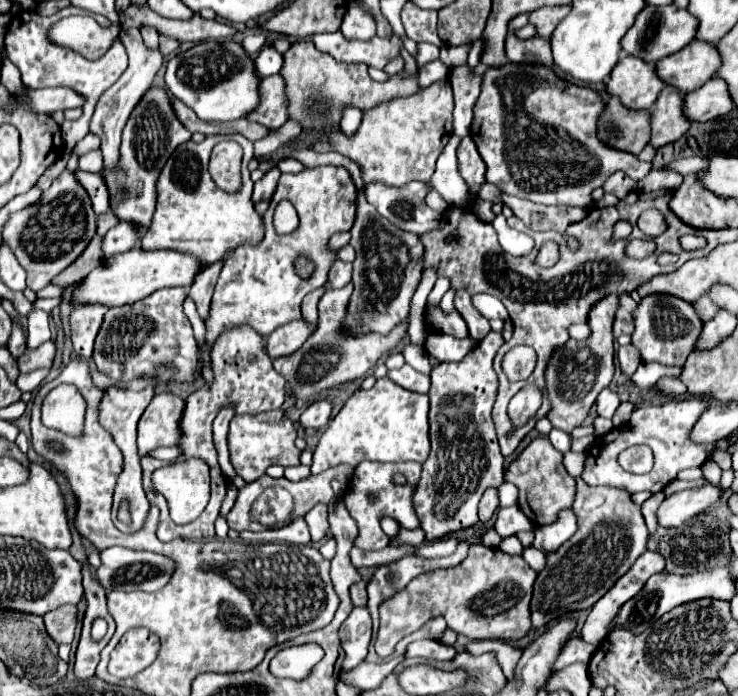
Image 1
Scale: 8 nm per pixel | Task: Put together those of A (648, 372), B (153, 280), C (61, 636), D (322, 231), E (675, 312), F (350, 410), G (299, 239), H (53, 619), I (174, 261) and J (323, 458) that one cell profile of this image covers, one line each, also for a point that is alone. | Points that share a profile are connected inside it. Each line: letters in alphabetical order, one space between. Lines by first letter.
A
B I
C H
D G
E
F J

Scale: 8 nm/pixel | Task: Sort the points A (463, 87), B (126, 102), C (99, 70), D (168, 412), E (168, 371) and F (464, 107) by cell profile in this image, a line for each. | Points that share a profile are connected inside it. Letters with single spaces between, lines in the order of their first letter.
A F
B
C
D
E

